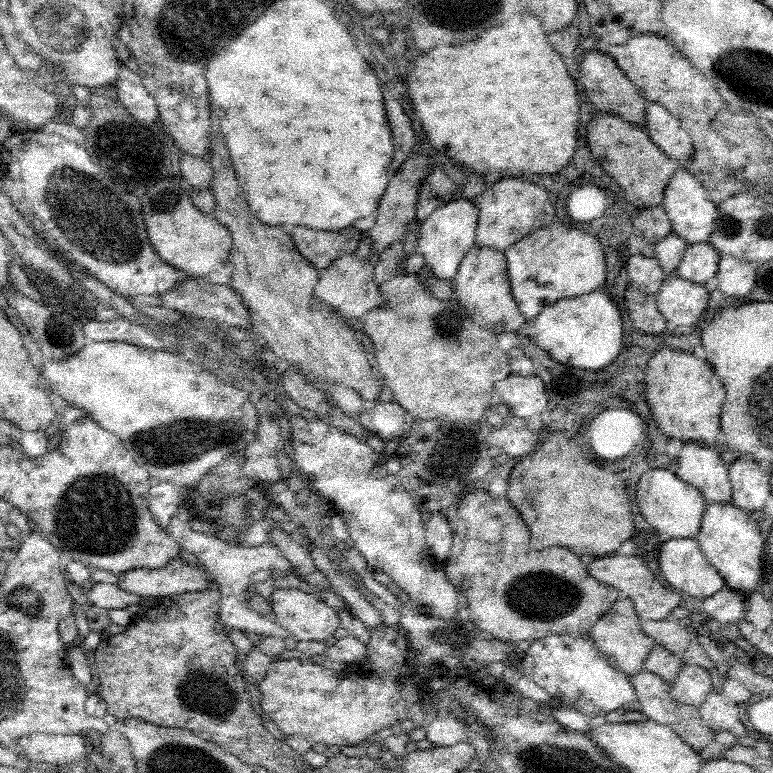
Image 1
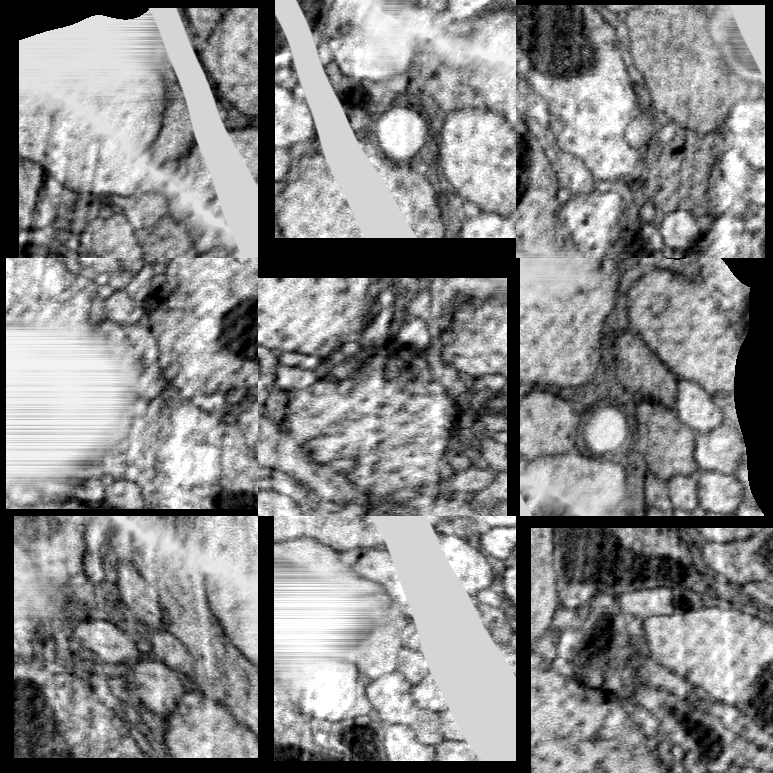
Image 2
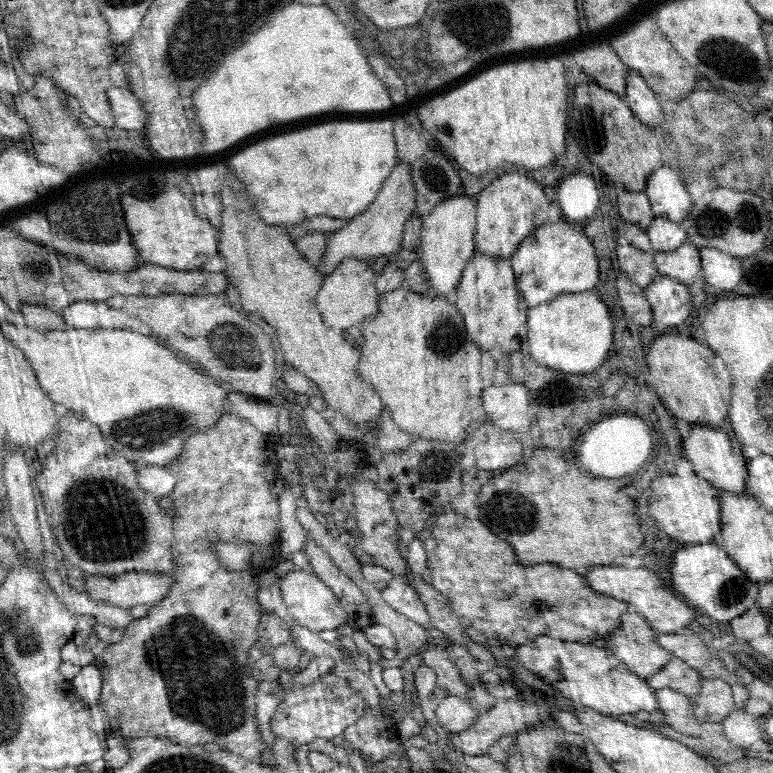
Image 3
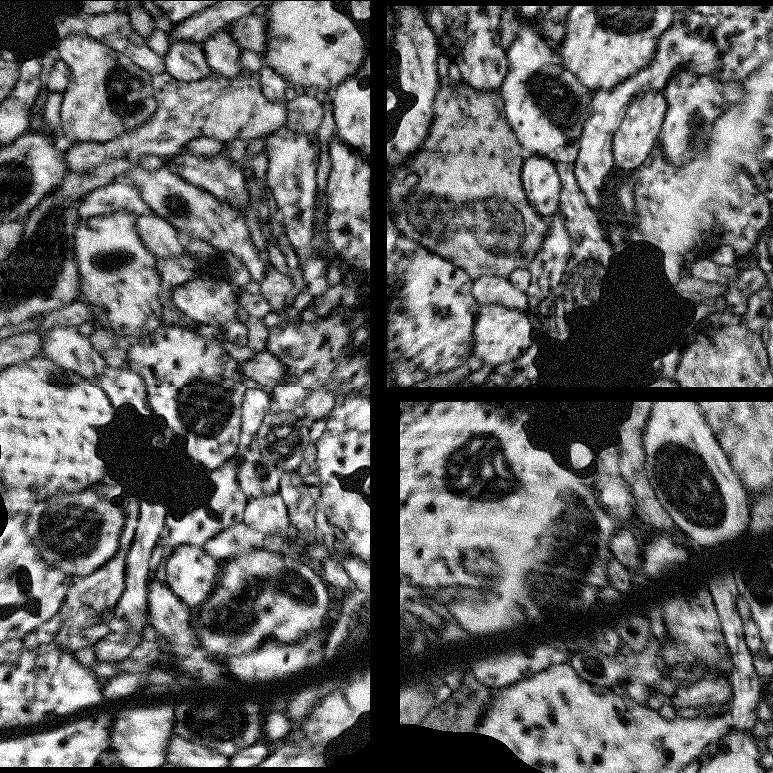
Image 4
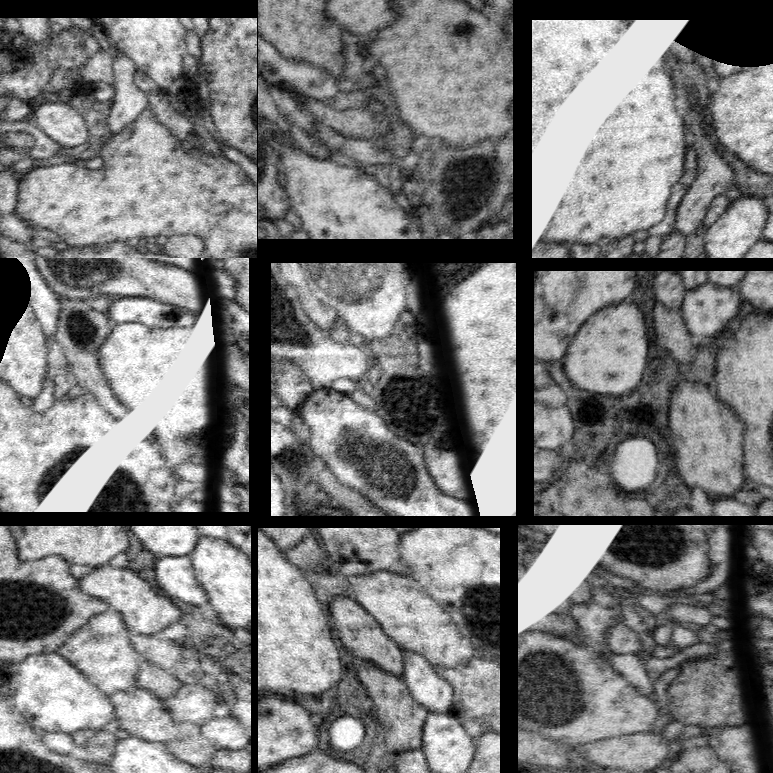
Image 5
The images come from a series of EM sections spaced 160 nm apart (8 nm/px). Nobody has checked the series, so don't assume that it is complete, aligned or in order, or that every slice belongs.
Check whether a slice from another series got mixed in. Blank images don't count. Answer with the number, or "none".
4

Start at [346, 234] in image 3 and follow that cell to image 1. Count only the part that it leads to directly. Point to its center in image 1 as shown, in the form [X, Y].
[397, 210]

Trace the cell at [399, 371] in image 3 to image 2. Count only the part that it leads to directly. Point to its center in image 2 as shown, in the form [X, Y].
[687, 78]

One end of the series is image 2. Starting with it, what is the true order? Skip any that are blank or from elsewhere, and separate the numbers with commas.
2, 5, 1, 3

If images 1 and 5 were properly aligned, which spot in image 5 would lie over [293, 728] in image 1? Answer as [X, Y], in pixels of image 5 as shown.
[33, 232]

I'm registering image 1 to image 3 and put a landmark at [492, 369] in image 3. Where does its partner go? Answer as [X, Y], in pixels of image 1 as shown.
[502, 368]

